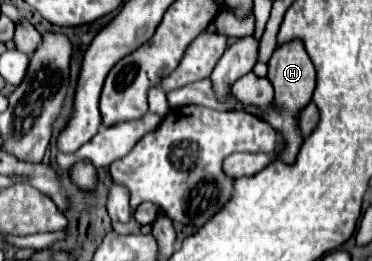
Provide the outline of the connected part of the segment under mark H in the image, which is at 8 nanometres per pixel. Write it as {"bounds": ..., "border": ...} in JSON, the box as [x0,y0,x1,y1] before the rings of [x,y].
{"bounds":[265,40,315,162],"border":[[[289,40],[281,46],[275,48],[271,60],[267,62],[269,66],[269,74],[267,78],[271,80],[271,84],[275,86],[275,104],[277,104],[277,110],[269,110],[267,108],[267,116],[265,120],[277,130],[283,134],[283,138],[287,140],[285,142],[285,150],[281,152],[281,158],[285,162],[293,162],[295,160],[295,154],[301,146],[301,134],[297,132],[297,112],[307,106],[311,102],[311,96],[313,96],[313,90],[315,90],[315,66],[309,58],[309,54],[305,52],[305,46],[301,40]]]}

